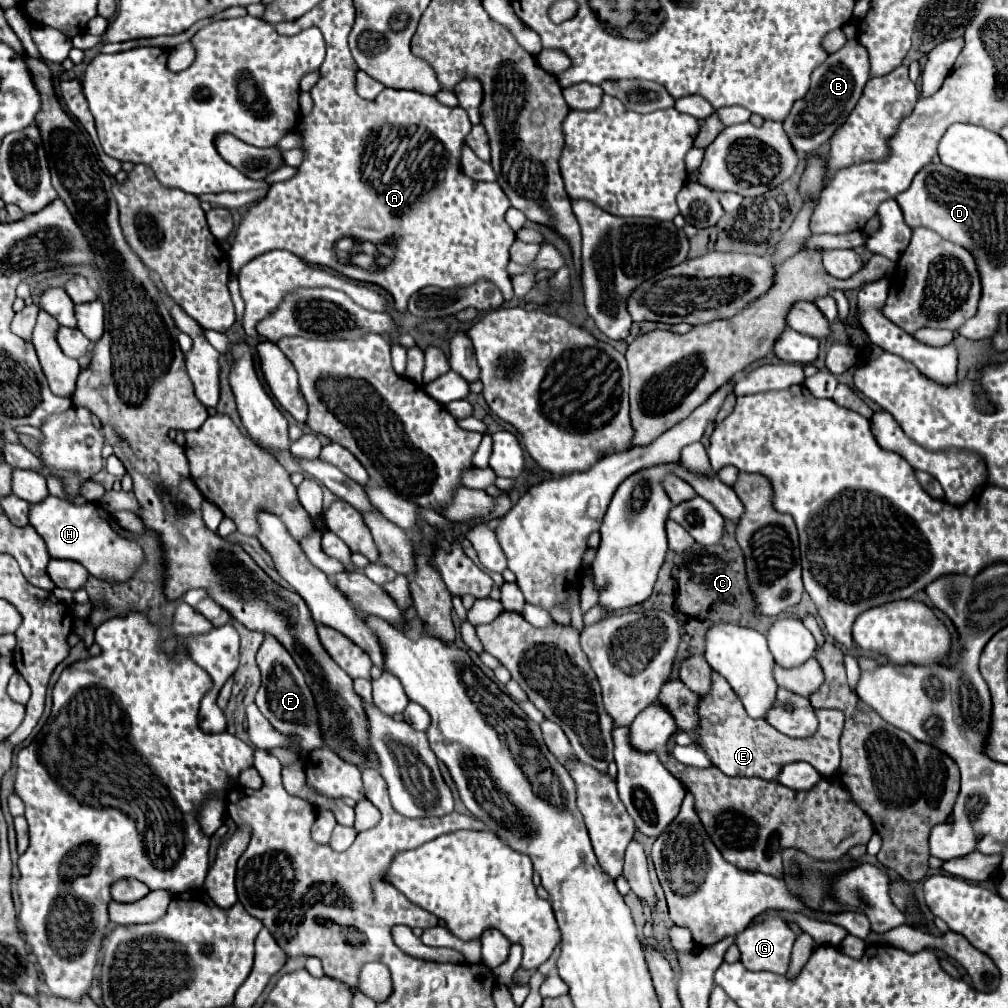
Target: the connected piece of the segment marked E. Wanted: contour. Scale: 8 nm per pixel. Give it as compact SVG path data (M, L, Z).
M712 671L712 689L700 697L696 705L698 727L692 729L694 743L710 757L712 765L730 777L764 777L776 779L780 767L794 761L810 763L822 777L832 777L840 765L840 733L844 727L844 713L838 709L818 709L818 731L806 739L790 739L772 729L764 719L752 719L744 713L740 699L732 693L732 687L724 677Z

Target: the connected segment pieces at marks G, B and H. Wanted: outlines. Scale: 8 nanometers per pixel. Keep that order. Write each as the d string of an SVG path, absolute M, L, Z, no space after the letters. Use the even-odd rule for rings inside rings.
M768 915L736 935L740 963L748 971L772 971L784 975L796 935L782 915Z
M850 39L838 53L828 55L828 59L820 67L816 67L816 71L812 73L812 85L806 97L800 99L792 107L790 115L784 119L784 131L790 137L792 147L796 147L794 151L812 153L822 143L830 141L832 133L852 113L868 79L870 79L868 53L864 53L864 47L856 39Z
M50 495L42 503L30 505L28 523L44 539L50 557L78 561L94 577L124 581L142 563L142 549L136 543L122 539L108 521L96 515L96 509L92 505L72 505L60 497Z

